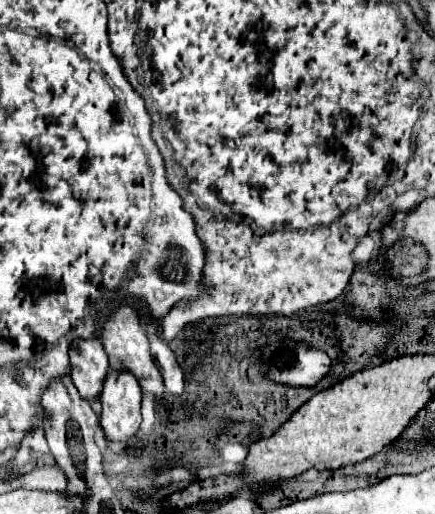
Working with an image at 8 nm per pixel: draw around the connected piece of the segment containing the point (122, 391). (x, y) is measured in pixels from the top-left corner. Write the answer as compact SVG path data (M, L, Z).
M111 371L101 391L101 427L107 441L129 443L141 425L141 387L131 373Z

